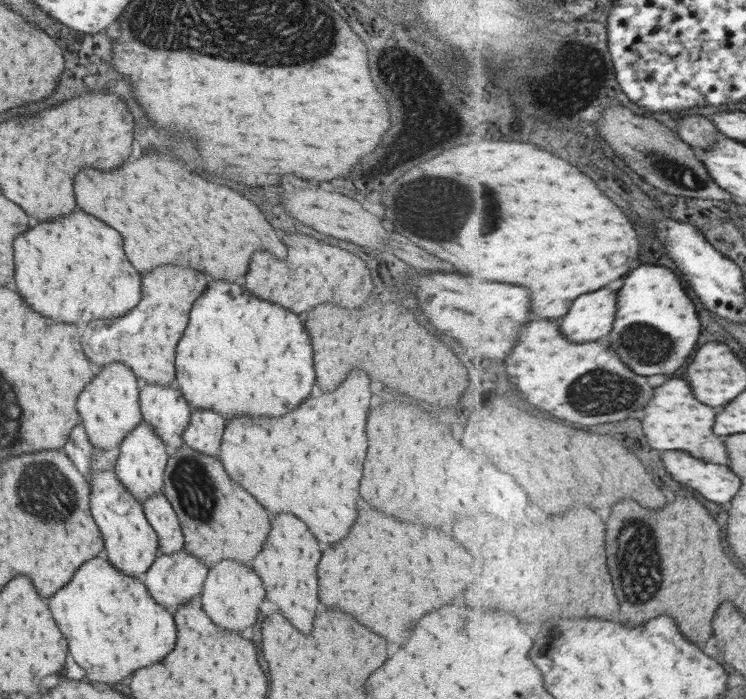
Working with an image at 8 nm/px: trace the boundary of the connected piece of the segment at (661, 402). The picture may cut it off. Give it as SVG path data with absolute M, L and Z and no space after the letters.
M670 380L668 384L660 386L654 402L648 404L648 410L642 412L640 419L645 436L650 438L650 446L656 450L686 451L712 464L728 464L730 460L724 438L714 432L716 410L696 400L688 380Z

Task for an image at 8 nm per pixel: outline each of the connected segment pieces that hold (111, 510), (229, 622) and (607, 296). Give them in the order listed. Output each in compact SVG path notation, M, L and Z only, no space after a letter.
M96 446L92 447L93 456L91 462L91 473L93 478L90 480L90 486L92 492L90 493L90 508L91 515L95 520L95 523L101 530L103 538L103 550L104 555L110 561L112 566L116 566L120 572L127 574L128 576L141 576L143 578L145 572L154 564L157 555L159 554L159 542L155 530L150 526L150 523L146 520L143 505L138 502L129 490L117 479L115 471L110 471L110 465L106 457L102 455L106 451L98 449Z
M218 562L210 567L208 578L206 578L206 586L202 590L202 608L204 612L214 620L216 626L228 630L228 632L242 632L244 628L254 626L258 612L260 612L260 604L266 596L262 580L256 576L254 570L240 566L238 562Z
M626 278L614 286L580 296L561 323L565 336L578 344L605 340L617 322L618 297Z

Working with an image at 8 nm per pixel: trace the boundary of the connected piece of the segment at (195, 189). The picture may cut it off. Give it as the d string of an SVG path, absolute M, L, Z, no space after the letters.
M150 152L136 162L122 164L118 170L110 174L106 172L102 176L98 170L84 168L74 178L76 202L86 214L118 230L122 234L122 240L126 238L124 252L140 274L146 274L160 264L178 264L210 274L216 280L220 278L234 282L236 278L244 276L252 254L256 250L266 250L266 242L274 238L274 230L266 224L264 214L250 200L236 194L234 190L216 184L210 186L208 180L204 180L202 176L194 176L186 166L174 162L176 156L170 156L170 162L166 160L168 152Z

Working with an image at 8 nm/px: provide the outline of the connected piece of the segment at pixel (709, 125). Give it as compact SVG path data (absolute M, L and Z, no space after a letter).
M686 116L678 120L676 131L688 144L702 150L709 150L713 147L722 136L719 126L706 116Z

